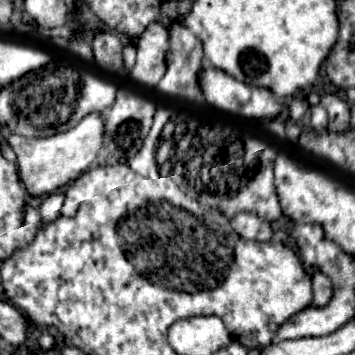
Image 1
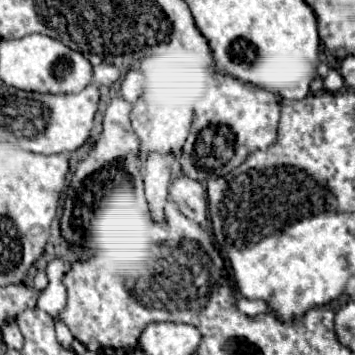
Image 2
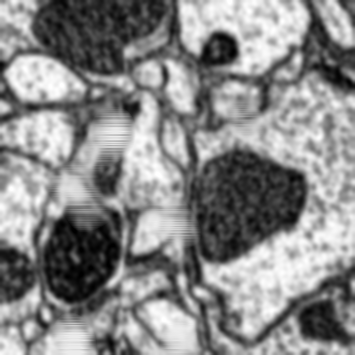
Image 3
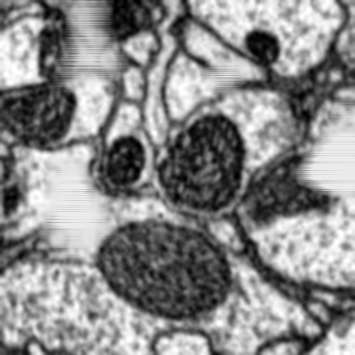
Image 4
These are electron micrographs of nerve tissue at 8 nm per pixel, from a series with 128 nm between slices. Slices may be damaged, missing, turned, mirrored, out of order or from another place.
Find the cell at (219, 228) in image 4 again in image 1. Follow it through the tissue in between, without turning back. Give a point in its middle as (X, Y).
(257, 230)

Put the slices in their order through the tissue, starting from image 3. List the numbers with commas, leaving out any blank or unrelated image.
3, 2, 4, 1

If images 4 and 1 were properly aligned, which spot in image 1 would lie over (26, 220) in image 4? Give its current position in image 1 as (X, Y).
(21, 211)

